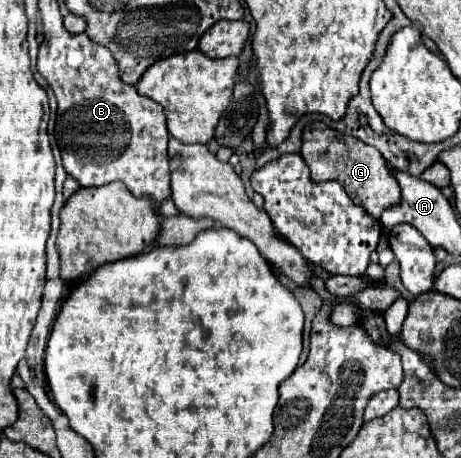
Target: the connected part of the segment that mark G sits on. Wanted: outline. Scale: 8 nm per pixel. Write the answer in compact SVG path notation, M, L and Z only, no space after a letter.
M316 120L304 128L300 154L310 168L312 180L340 182L344 186L344 190L348 192L348 196L358 206L364 206L364 210L368 210L374 218L380 218L384 208L388 208L400 200L400 188L396 186L396 178L392 178L380 152L376 152L372 146L368 146L352 136L344 136L344 134L332 130L324 122Z

